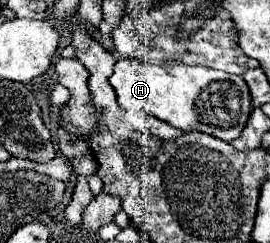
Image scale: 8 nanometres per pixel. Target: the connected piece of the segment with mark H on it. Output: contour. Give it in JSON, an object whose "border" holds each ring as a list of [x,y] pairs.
{"border":[[[120,59],[114,65],[110,85],[114,87],[118,105],[124,111],[148,113],[176,129],[202,131],[228,143],[242,133],[252,111],[252,95],[246,81],[240,75],[228,75],[208,67],[190,67],[182,63],[150,65]]]}

